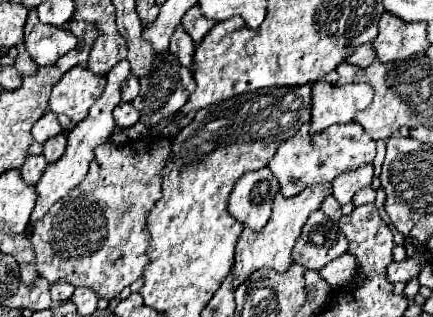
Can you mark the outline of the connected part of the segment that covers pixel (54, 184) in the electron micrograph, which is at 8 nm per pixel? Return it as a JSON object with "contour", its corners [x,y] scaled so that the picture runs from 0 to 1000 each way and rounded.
{"contour":[[[293,183],[279,189],[275,202],[266,202],[266,215],[256,215],[256,227],[247,233],[247,271],[242,271],[233,309],[210,334],[201,372],[187,379],[182,391],[173,391],[173,397],[164,404],[164,423],[159,423],[159,435],[155,435],[155,479],[150,479],[145,498],[136,498],[127,517],[113,517],[113,524],[109,524],[104,549],[95,555],[95,568],[90,568],[85,587],[81,587],[81,599],[85,599],[85,644],[81,644],[81,662],[76,662],[76,675],[72,675],[72,694],[67,694],[67,707],[62,707],[58,732],[53,732],[58,744],[72,738],[76,707],[85,707],[132,631],[141,631],[159,599],[169,599],[169,593],[196,562],[201,530],[206,530],[206,511],[215,505],[215,473],[219,473],[229,454],[238,454],[238,442],[252,442],[252,435],[256,435],[261,404],[266,404],[266,385],[261,385],[256,353],[261,353],[261,341],[279,322],[279,265],[298,246],[298,233],[303,233],[303,221],[298,221],[298,189],[293,189]]]}

